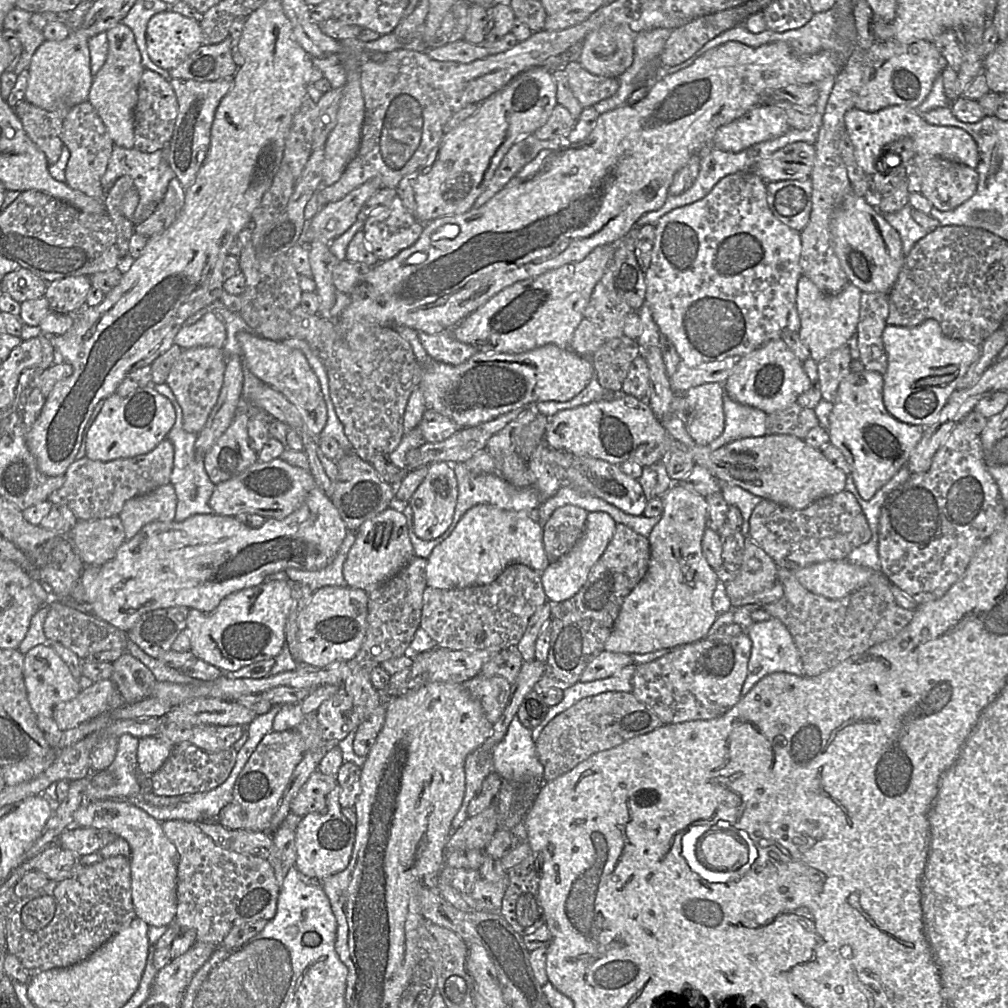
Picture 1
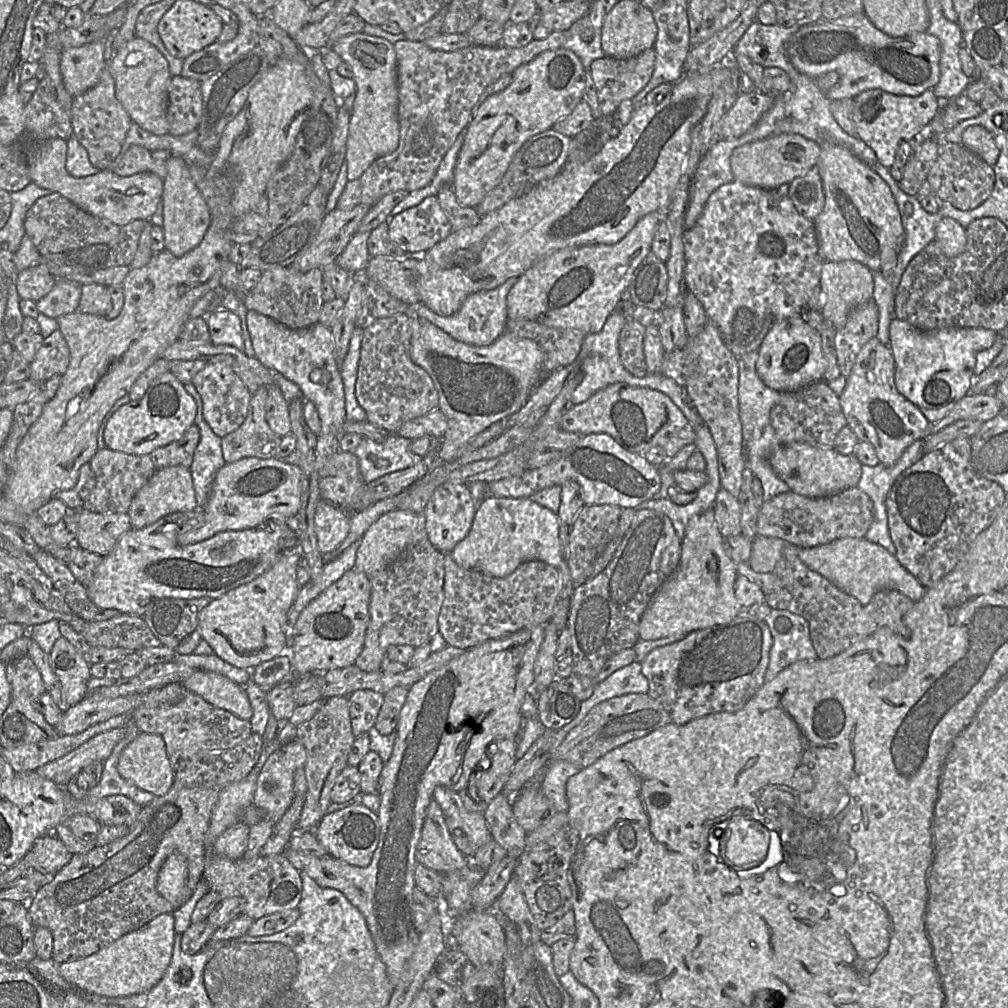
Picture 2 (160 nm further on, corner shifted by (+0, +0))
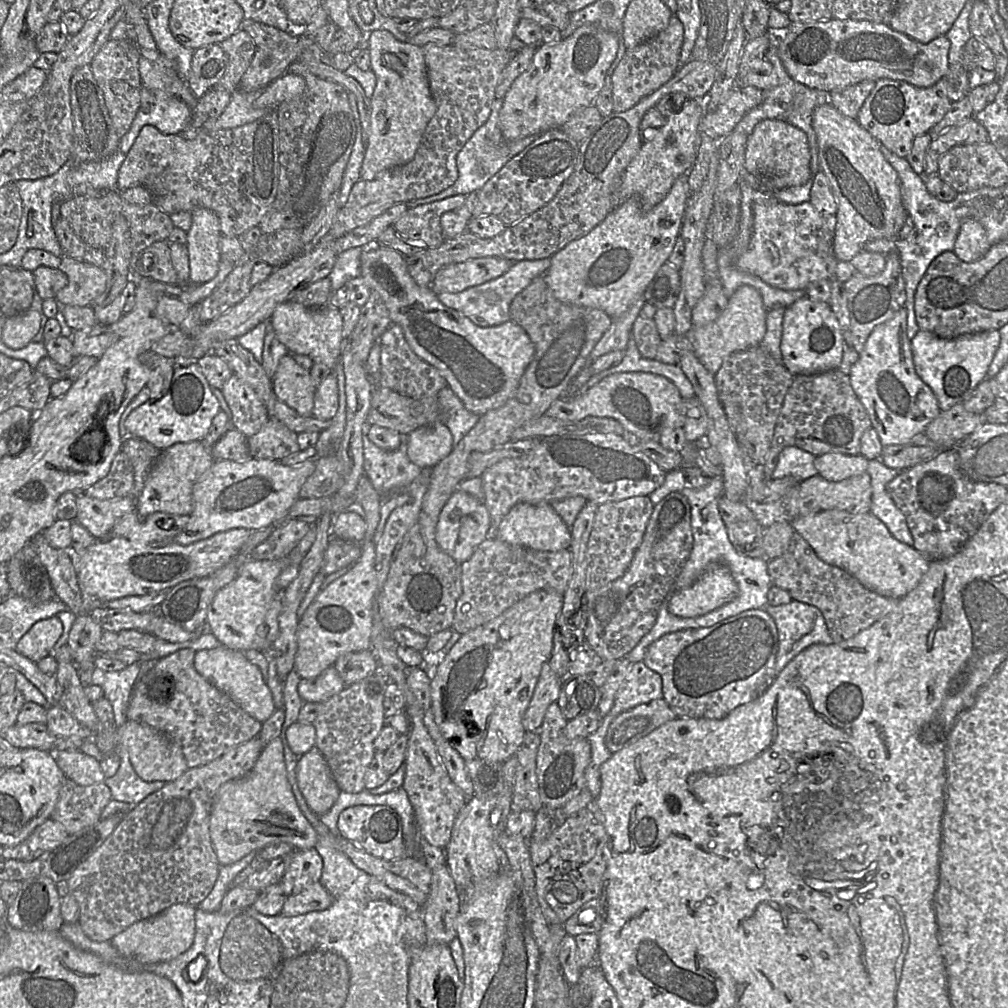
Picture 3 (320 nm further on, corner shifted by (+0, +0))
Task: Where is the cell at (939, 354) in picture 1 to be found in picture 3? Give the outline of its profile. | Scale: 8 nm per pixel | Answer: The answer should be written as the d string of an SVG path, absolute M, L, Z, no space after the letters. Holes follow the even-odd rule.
M919 330L911 338L915 371L935 394L941 411L947 411L952 406L962 403L987 377L988 368L999 343L999 330L966 334L956 338L941 338Z

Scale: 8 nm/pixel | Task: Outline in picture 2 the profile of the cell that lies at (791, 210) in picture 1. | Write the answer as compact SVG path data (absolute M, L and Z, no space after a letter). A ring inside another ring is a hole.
M812 169L808 174L791 181L787 197L801 215L814 221L825 207L825 194L819 170Z

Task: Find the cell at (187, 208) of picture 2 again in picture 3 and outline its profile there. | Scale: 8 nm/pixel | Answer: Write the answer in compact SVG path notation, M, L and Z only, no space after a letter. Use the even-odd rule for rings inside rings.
M211 210L191 211L192 222L187 230L186 246L189 254L190 283L208 282L218 273L221 263L220 222Z

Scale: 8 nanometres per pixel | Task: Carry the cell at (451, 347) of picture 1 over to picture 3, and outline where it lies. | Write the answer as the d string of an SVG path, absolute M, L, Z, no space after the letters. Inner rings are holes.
M550 258L516 261L513 262L506 273L495 279L469 287L458 293L445 292L439 294L438 298L442 304L461 312L480 327L497 326L510 319L509 309L513 299L528 287L534 278L543 275L548 269L550 262Z

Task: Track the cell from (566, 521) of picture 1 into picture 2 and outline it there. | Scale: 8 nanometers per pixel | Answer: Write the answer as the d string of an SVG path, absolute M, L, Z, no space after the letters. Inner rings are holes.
M584 505L576 517L569 533L567 556L564 557L574 589L594 578L592 577L593 564L614 539L621 510L620 507L613 505Z

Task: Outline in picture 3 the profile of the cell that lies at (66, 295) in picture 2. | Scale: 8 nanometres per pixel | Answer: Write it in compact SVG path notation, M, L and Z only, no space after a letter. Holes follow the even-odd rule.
M63 256L59 269L67 276L66 285L54 297L60 304L60 309L64 305L92 306L94 299L107 286L105 268Z

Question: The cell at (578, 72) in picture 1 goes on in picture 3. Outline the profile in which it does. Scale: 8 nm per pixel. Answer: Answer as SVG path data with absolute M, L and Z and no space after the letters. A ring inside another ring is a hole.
M672 15L668 26L654 37L628 50L611 75L613 111L623 112L667 83L680 68L684 40L682 22Z

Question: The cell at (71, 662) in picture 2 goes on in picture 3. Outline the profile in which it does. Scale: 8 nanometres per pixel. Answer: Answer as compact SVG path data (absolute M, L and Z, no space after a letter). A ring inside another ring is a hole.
M89 614L79 615L73 623L66 645L70 648L72 663L79 674L95 668L95 645L103 632L102 627Z

